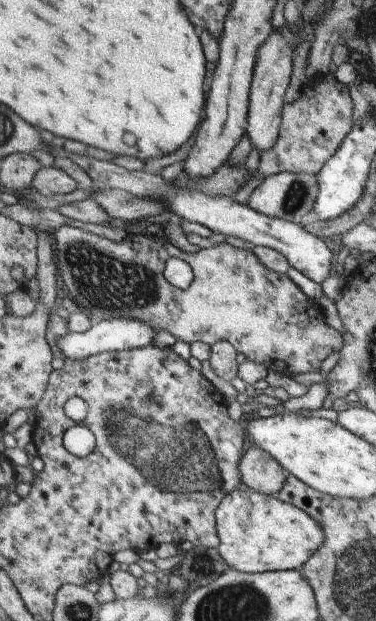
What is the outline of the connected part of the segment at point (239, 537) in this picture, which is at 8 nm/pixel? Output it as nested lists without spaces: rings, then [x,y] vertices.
[[[250,487],[235,490],[234,493],[229,494],[224,498],[216,514],[221,538],[221,545],[218,549],[230,567],[245,573],[302,570],[308,559],[325,543],[323,526],[307,511],[289,502],[284,502],[277,496],[254,491]]]

